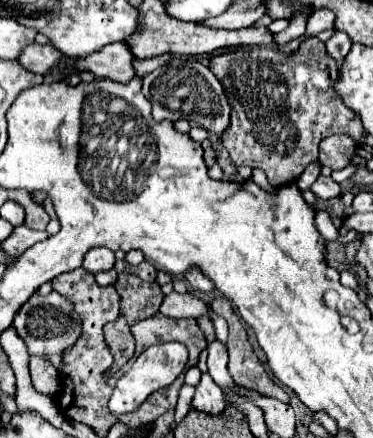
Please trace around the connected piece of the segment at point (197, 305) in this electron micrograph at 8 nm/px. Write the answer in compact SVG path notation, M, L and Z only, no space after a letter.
M190 292L168 294L162 302L160 312L166 316L172 316L172 318L200 318L200 316L210 318L210 306Z

